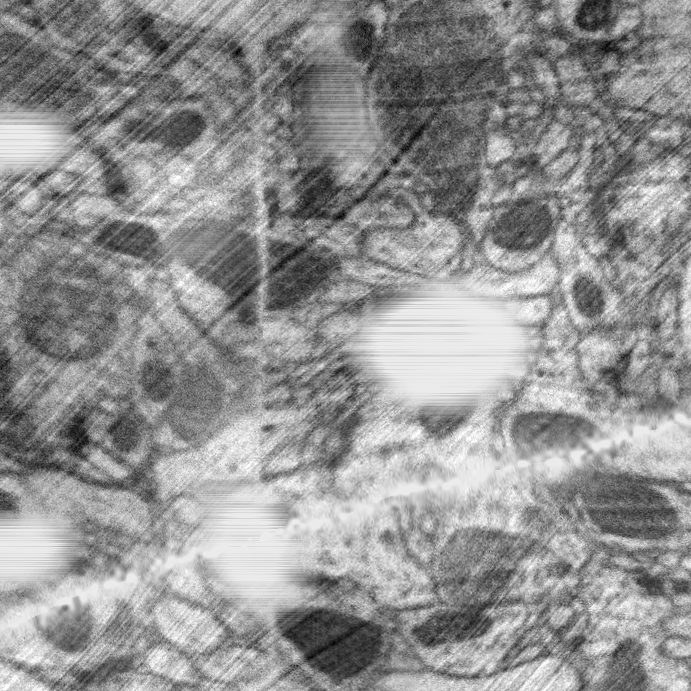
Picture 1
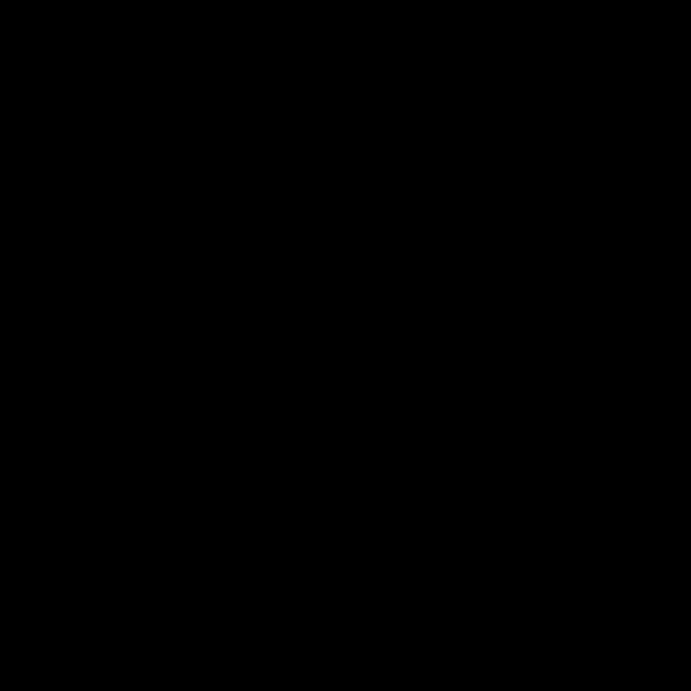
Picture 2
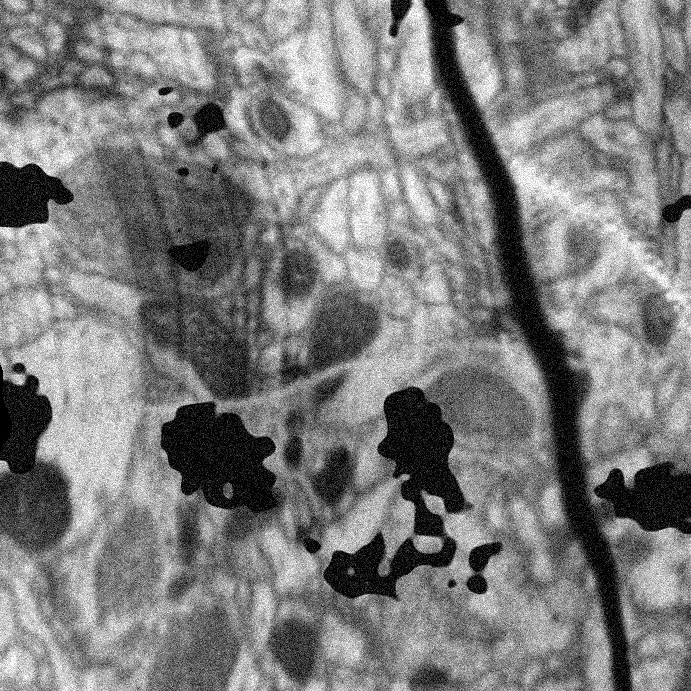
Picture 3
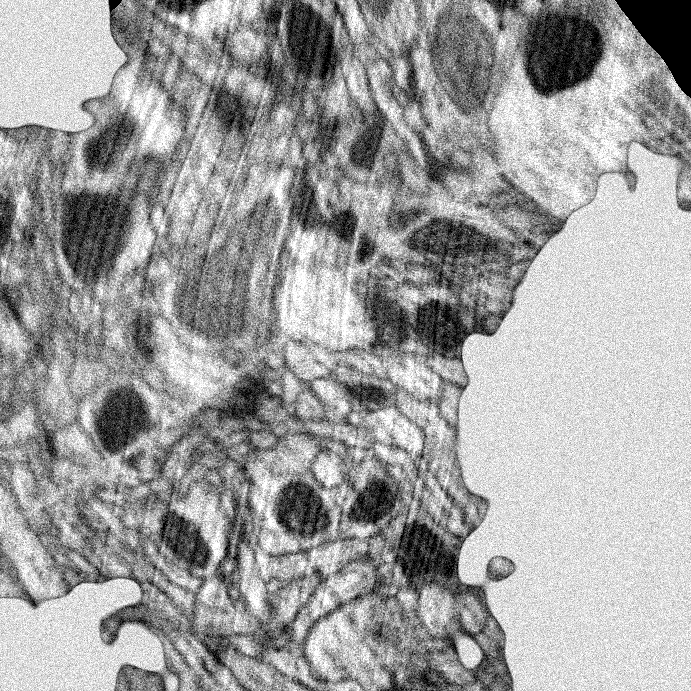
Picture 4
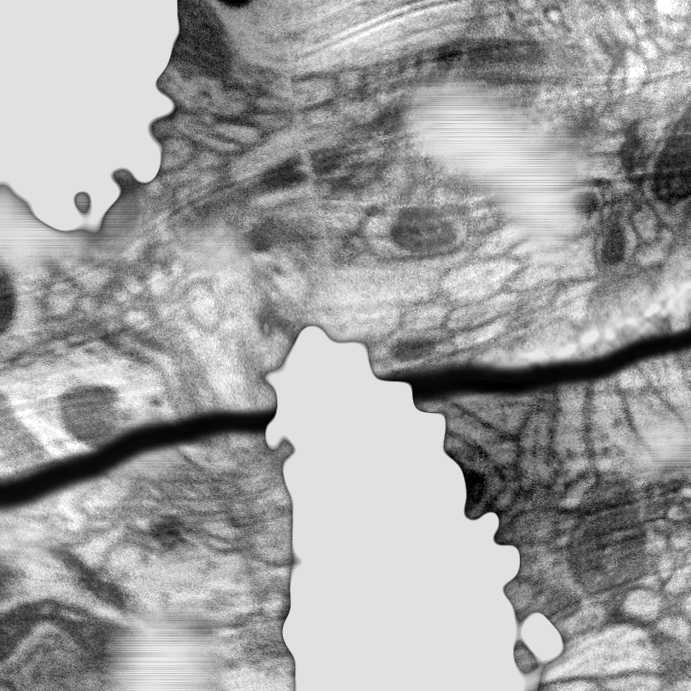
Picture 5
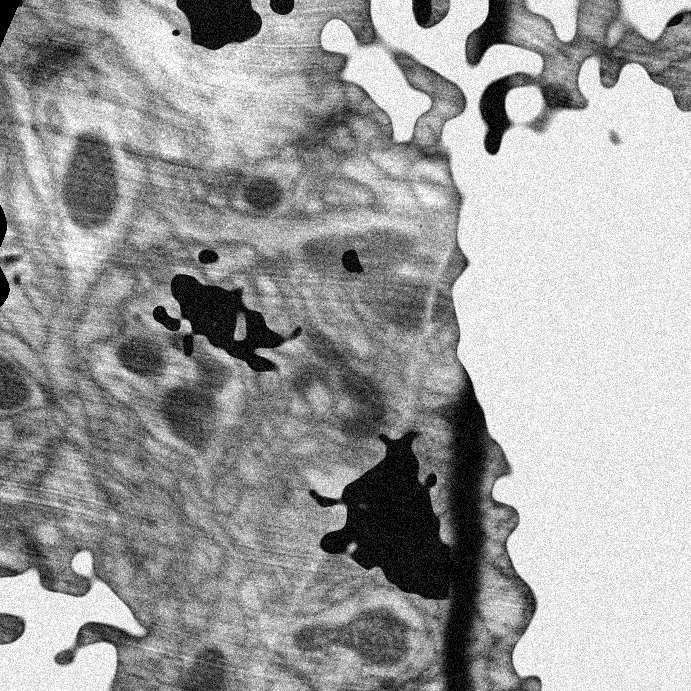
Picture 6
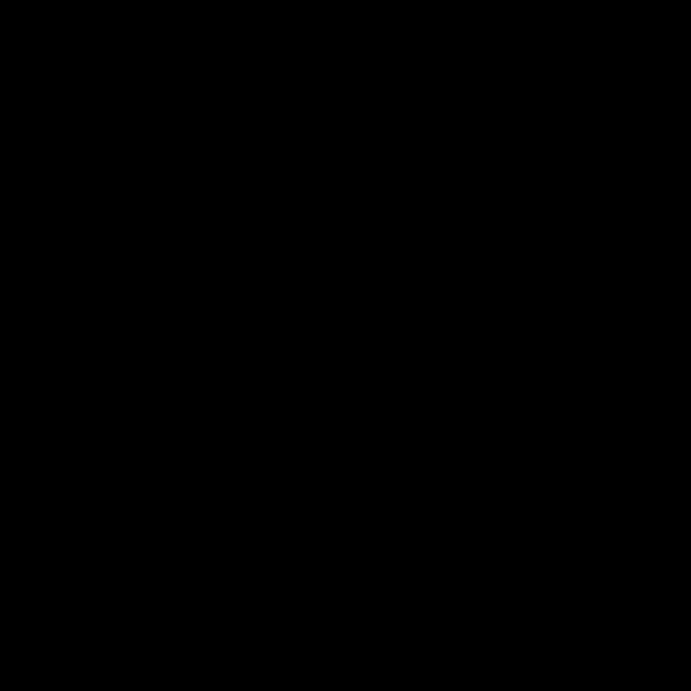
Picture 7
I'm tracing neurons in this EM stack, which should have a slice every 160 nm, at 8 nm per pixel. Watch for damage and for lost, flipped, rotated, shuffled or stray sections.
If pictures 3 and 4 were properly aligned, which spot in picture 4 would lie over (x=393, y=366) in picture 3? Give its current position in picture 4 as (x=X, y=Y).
(x=300, y=303)

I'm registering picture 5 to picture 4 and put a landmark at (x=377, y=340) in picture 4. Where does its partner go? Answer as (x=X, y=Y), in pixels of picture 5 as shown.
(x=403, y=296)

